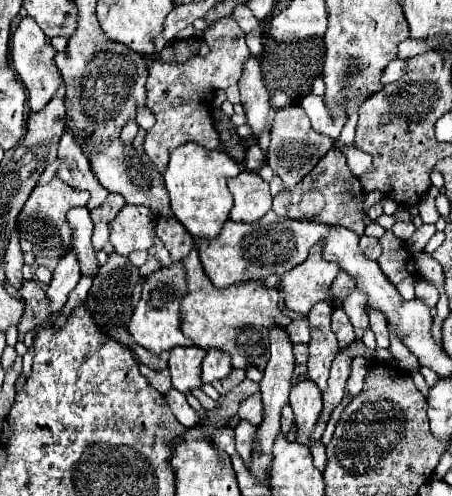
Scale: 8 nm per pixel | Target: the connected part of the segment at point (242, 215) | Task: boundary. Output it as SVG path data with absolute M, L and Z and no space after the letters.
M241 171L227 185L235 197L235 207L231 209L233 221L253 223L271 209L269 183L265 183L257 173Z

